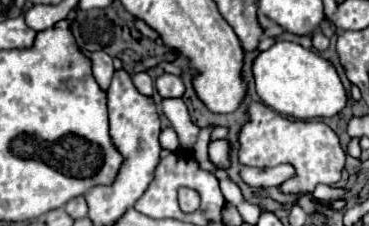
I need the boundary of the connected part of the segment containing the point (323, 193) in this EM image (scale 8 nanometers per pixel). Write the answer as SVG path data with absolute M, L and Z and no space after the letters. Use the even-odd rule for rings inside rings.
M319 185L319 187L315 187L315 191L313 191L313 195L317 197L317 199L339 199L339 197L343 197L347 193L347 189L343 189L343 187L327 187L327 185Z

